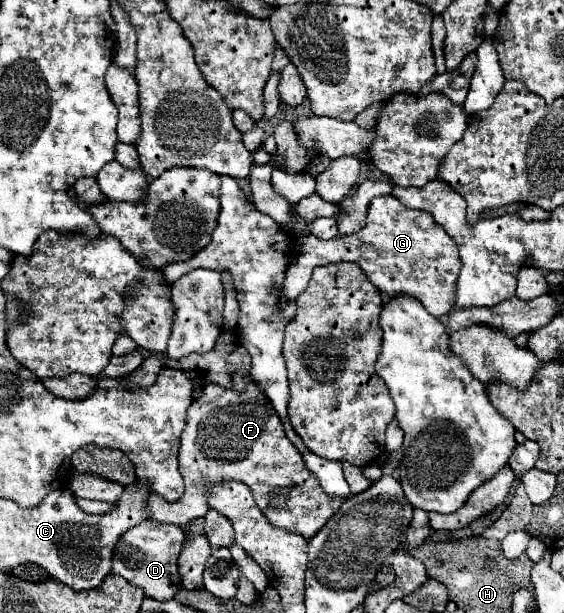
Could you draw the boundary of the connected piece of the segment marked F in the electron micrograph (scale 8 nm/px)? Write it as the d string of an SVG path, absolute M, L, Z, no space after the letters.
M249 381L245 391L241 393L235 391L233 387L221 387L215 383L209 383L203 387L201 395L191 403L187 411L187 427L181 435L181 449L179 449L179 471L185 479L183 497L177 503L165 503L165 499L149 495L147 497L149 519L161 521L161 523L175 523L183 527L187 521L195 517L203 517L209 511L207 497L213 485L219 485L221 481L241 481L251 489L261 513L265 513L271 525L277 525L289 533L297 533L305 539L311 539L343 503L343 499L331 497L321 489L313 473L305 467L299 451L287 439L273 405L257 389L253 381Z

